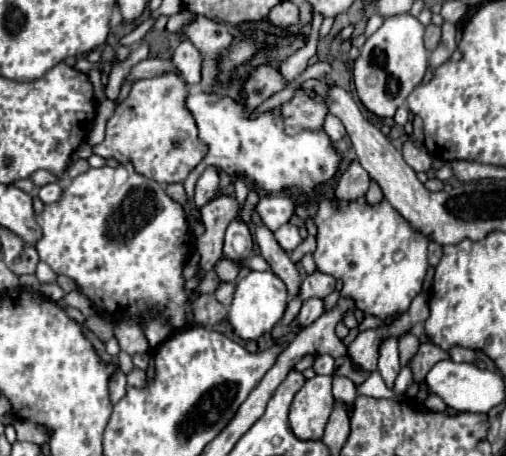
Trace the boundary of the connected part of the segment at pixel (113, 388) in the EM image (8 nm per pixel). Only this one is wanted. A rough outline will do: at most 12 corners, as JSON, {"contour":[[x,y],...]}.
{"contour":[[116,371],[110,379],[110,401],[126,395],[126,377]]}

